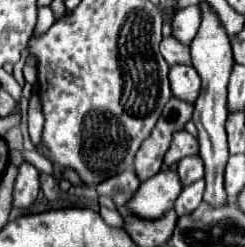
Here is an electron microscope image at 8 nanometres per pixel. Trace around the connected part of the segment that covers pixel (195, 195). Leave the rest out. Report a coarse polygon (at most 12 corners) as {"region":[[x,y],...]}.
{"region":[[205,179],[191,183],[175,201],[177,215],[189,215],[203,201]]}

